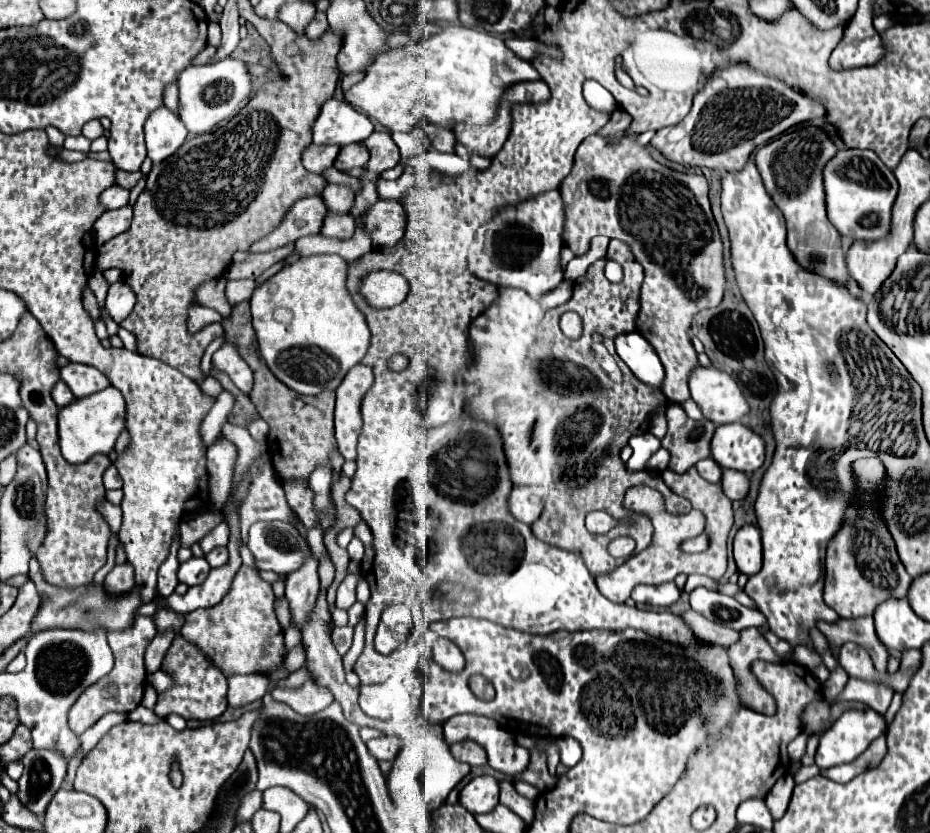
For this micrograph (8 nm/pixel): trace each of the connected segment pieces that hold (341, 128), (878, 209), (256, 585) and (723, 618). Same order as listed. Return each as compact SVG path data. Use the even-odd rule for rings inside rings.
M327 100L313 124L313 144L347 146L365 140L373 132L373 122L347 102Z
M841 146L835 158L831 158L825 166L825 194L827 194L827 214L837 226L841 236L849 238L887 238L891 232L891 210L895 204L895 196L899 184L881 158L873 150L859 150ZM869 214L877 214L879 220L875 226L865 228L861 220Z
M245 564L235 574L231 590L217 606L199 608L185 616L183 638L197 646L227 678L233 674L267 674L271 690L275 680L287 676L287 672L281 670L285 648L281 626L275 616L273 588L255 568Z
M695 588L691 592L691 608L705 618L725 624L733 630L743 630L749 626L763 626L765 616L759 610L747 608L739 604L733 596L725 596L721 592L713 592L707 588Z

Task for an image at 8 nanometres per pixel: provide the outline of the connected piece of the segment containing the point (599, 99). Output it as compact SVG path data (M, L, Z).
M587 80L583 84L583 96L593 108L597 110L615 110L615 100L611 98L611 94L597 82L597 80Z

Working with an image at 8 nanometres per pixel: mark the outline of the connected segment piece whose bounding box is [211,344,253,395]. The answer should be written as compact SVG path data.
M223 344L211 360L211 374L227 374L233 384L244 394L249 395L253 385L251 368L239 358L233 344Z

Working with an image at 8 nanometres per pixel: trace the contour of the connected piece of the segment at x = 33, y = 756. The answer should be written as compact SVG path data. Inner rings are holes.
M31 748L21 762L25 770L19 778L19 800L37 816L43 816L51 798L63 784L67 758L59 750Z

